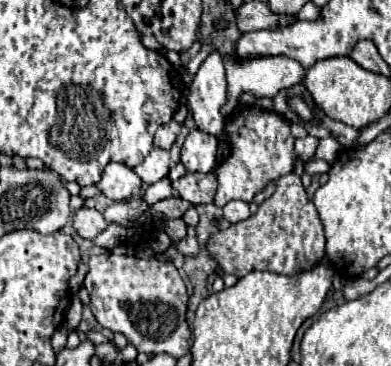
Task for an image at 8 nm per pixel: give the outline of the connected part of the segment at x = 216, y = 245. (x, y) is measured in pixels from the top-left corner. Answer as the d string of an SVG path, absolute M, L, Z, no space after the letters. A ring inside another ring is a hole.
M296 173L282 175L272 197L246 221L234 223L228 229L218 229L210 235L208 253L218 261L224 275L232 273L238 279L250 271L272 271L280 275L296 275L310 271L324 257L324 231L316 207L306 197L302 181Z

